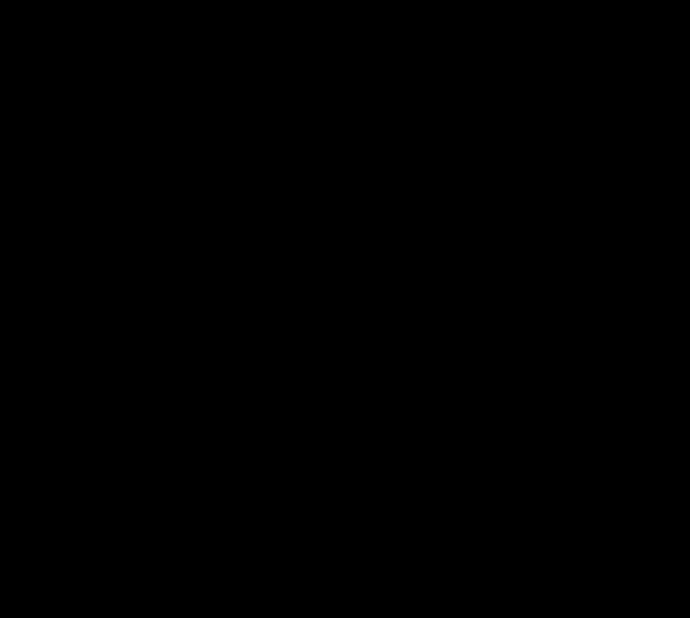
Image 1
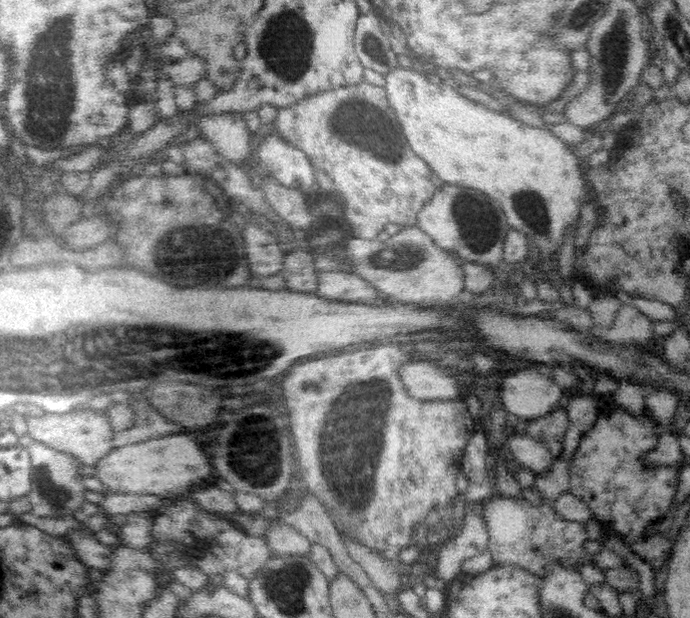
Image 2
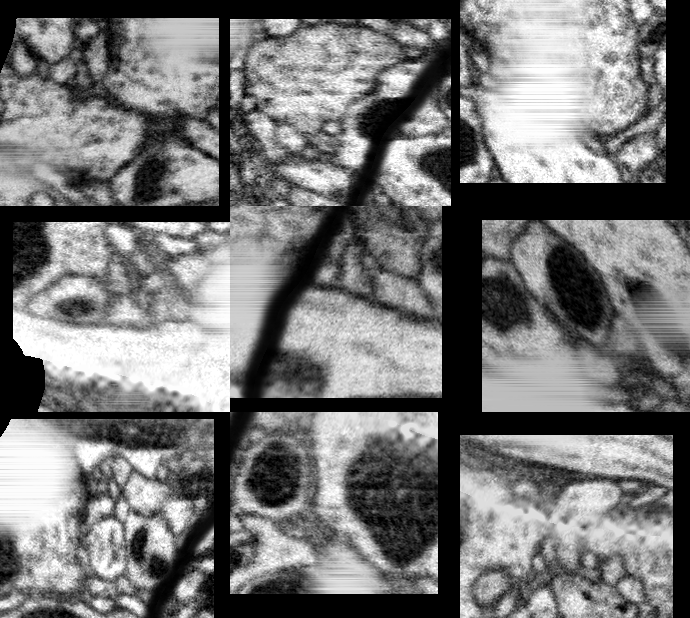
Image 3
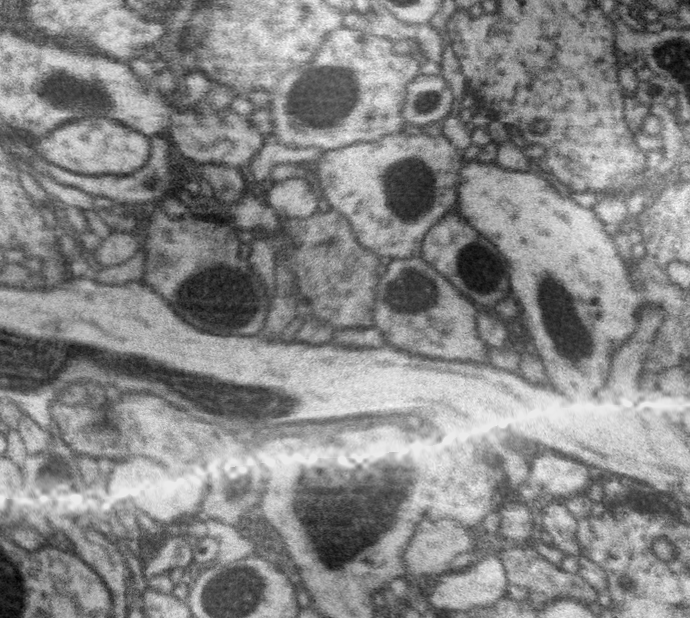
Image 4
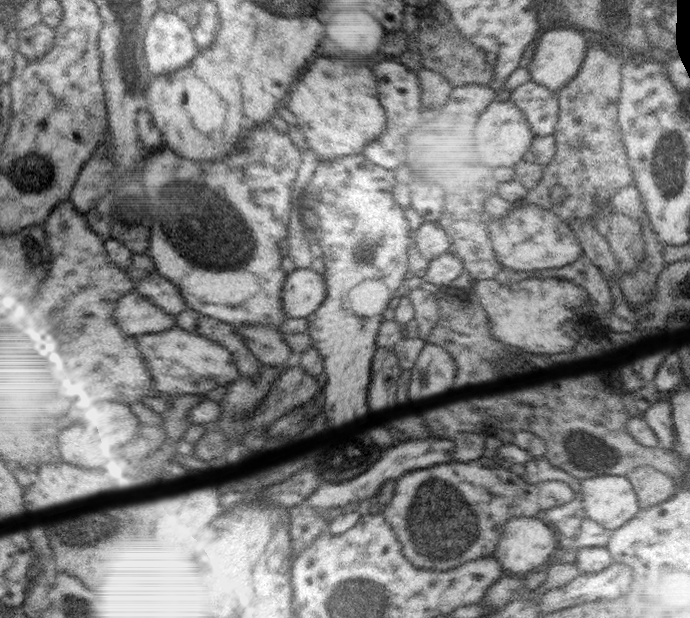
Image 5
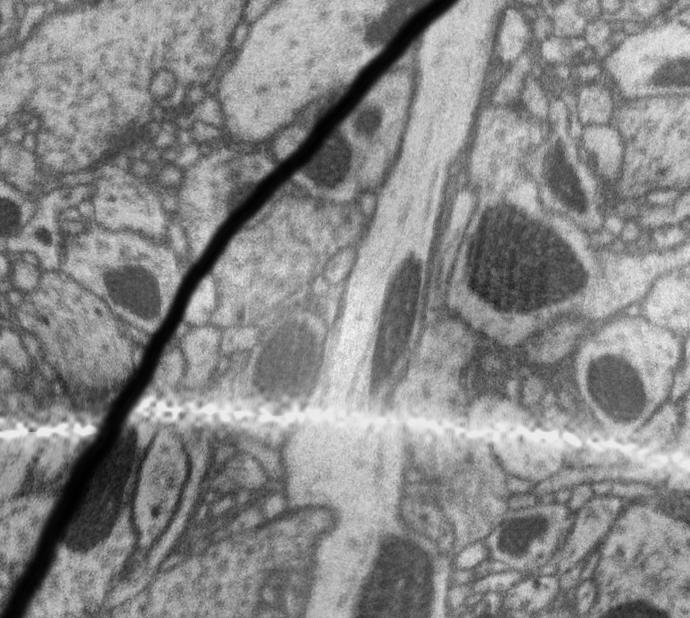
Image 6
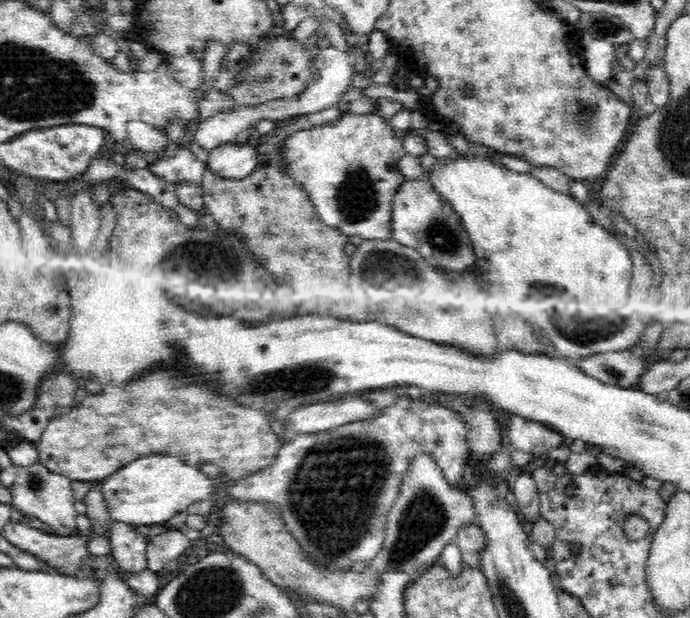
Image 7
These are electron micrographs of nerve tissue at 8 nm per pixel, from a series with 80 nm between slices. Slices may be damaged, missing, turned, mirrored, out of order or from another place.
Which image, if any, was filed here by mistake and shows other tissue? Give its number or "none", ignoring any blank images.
5

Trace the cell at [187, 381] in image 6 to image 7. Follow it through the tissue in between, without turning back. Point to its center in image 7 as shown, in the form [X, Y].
[182, 168]

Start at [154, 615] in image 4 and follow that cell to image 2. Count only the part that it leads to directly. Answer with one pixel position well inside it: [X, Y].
[219, 602]

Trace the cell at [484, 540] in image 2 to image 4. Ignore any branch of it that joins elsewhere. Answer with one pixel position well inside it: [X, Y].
[483, 585]

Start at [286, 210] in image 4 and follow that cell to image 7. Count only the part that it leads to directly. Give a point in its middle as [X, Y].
[237, 163]

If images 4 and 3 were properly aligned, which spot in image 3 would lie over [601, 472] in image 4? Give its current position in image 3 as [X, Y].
[636, 491]

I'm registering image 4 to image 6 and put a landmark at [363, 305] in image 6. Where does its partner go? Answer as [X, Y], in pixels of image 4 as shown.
[271, 367]

